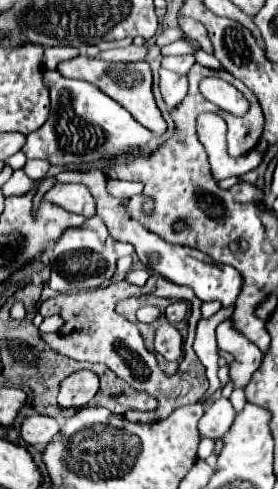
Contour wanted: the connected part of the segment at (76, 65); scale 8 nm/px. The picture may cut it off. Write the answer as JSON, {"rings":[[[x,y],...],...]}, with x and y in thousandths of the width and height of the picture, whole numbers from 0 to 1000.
{"rings":[[[284,112],[270,121],[227,125],[205,137],[205,145],[219,145],[219,153],[255,157],[255,162],[306,162],[320,170],[342,170],[363,186],[378,186],[378,194],[428,207],[514,260],[543,264],[558,276],[586,276],[601,268],[601,252],[550,198],[550,149],[543,149],[543,137],[529,125],[399,129],[399,125],[363,125],[363,121]]]}

